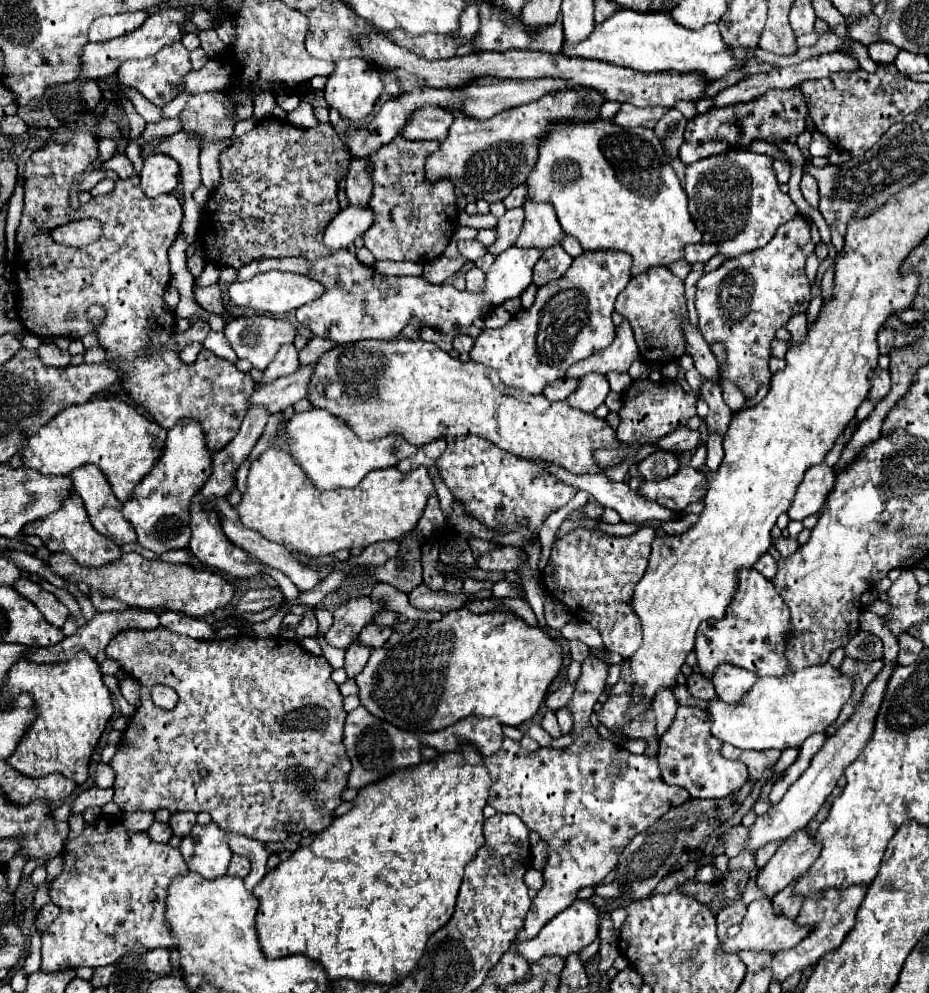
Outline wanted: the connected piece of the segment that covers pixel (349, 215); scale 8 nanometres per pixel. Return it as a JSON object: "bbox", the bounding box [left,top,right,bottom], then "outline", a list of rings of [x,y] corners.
{"bbox":[325,207,373,253],"outline":[[[345,207],[329,223],[325,231],[325,245],[335,253],[347,249],[359,235],[363,235],[373,223],[371,207]]]}

